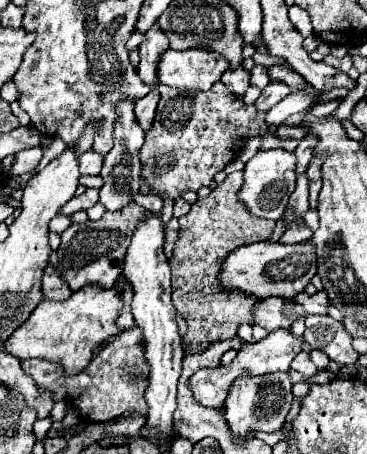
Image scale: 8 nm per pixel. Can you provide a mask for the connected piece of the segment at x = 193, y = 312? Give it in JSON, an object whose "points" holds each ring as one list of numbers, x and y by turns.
{"points":[[232,172,226,176,222,184,218,184,210,196,198,198,192,204,192,210,184,216,180,216,180,232,178,240,170,258,172,268,172,302,176,310,186,318,188,330,182,336,182,346,188,354,206,350,216,340,234,338,238,324,248,322,250,318,250,302,254,302,254,296,238,294,230,290,218,290,218,262,230,254,230,250,236,250,242,244,252,244,260,240,268,240,276,222,256,218,252,216,236,198,236,192,240,190,244,182,242,172]]}

